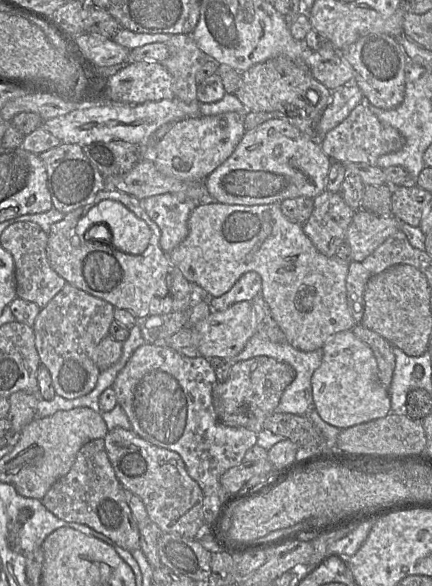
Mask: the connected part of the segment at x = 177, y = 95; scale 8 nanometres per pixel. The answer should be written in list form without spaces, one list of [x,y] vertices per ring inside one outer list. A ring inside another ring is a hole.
[[[191,34],[171,35],[166,45],[169,55],[160,63],[171,76],[174,99],[197,101],[196,74],[210,57],[200,50]]]

